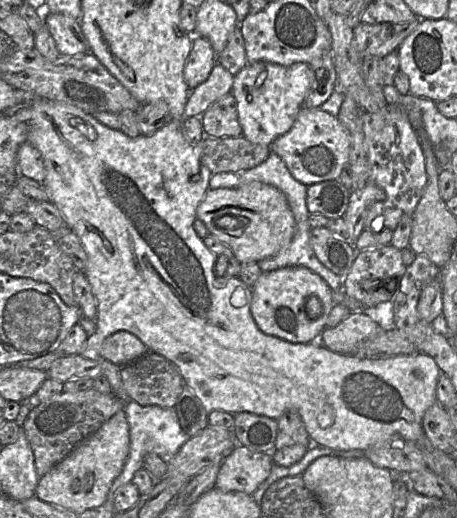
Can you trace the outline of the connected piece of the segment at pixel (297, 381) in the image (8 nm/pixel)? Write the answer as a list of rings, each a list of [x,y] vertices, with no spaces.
[[[216,63],[206,81],[201,83],[189,94],[187,104],[181,120],[172,120],[170,123],[152,135],[139,135],[131,138],[121,130],[114,130],[99,122],[94,116],[67,103],[33,97],[27,92],[16,89],[16,102],[30,102],[32,104],[32,117],[28,124],[27,142],[35,147],[42,155],[46,176],[43,186],[48,198],[61,212],[67,227],[80,239],[87,255],[85,276],[91,285],[92,293],[97,301],[96,329],[91,334],[79,355],[90,360],[99,361],[102,374],[108,379],[113,393],[125,404],[130,401],[120,375],[121,366],[101,357],[103,341],[118,331],[128,331],[137,336],[149,349],[173,362],[184,380],[202,402],[205,410],[210,414],[214,410],[221,410],[233,415],[248,412],[263,415],[277,420],[283,413],[295,409],[310,436],[314,445],[325,446],[335,450],[366,450],[367,448],[399,434],[402,439],[417,442],[424,433],[423,416],[426,410],[437,402],[436,387],[441,370],[435,360],[424,353],[397,355],[390,357],[365,357],[361,355],[343,355],[333,352],[318,342],[307,344],[292,343],[276,336],[264,334],[255,323],[251,314],[252,288],[247,286],[239,277],[217,277],[214,272],[217,256],[204,244],[195,229],[194,221],[197,218],[197,208],[209,189],[212,173],[208,167],[201,163],[203,140],[197,145],[191,145],[184,136],[184,121],[190,117],[200,117],[215,101],[232,91],[234,76],[222,65]]]

